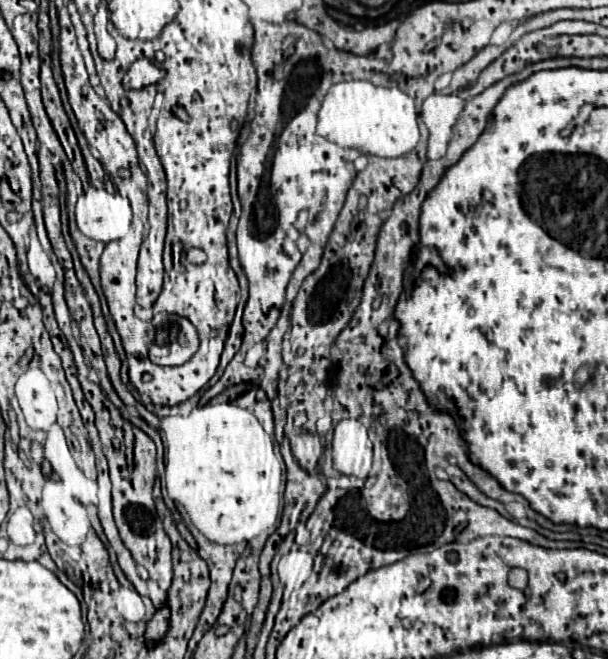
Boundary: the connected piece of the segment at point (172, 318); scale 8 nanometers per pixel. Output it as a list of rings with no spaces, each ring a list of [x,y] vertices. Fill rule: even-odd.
[[[169,314],[155,330],[155,340],[149,342],[149,360],[159,366],[185,364],[197,352],[197,330],[181,316]]]

